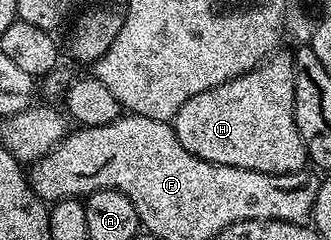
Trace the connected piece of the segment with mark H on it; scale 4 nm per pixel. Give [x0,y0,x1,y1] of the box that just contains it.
[171,52,306,173]

